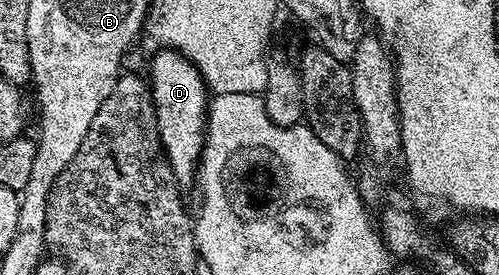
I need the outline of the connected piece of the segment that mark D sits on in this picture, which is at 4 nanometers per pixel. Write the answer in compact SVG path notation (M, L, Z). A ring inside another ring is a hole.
M161 50L155 53L151 60L150 91L152 104L156 108L160 143L168 153L168 161L177 184L187 186L198 176L200 155L204 149L204 134L208 126L210 93L204 85L200 71L181 52Z

